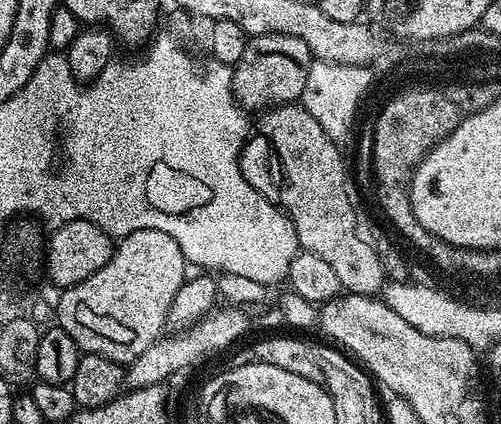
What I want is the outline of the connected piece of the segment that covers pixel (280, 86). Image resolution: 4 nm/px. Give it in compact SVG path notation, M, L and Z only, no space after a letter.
M257 34L249 37L232 72L232 90L245 111L263 112L274 106L299 103L314 59L298 36Z

